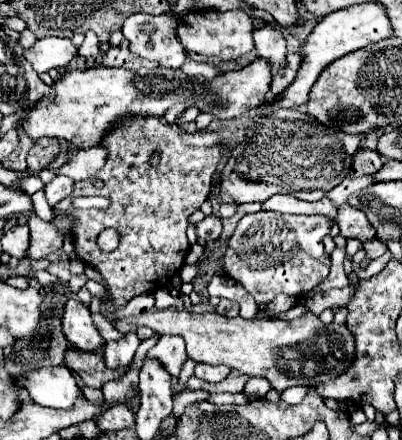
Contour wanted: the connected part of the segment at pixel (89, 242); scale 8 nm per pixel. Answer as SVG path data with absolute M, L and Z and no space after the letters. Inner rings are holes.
M162 116L160 118L136 118L136 122L124 122L124 126L116 126L104 142L100 142L108 150L106 164L88 180L78 180L74 182L74 190L68 198L58 202L54 208L60 214L70 216L72 222L72 242L74 242L74 252L76 256L92 264L104 278L108 286L108 296L112 298L112 304L116 308L124 306L130 298L140 296L140 294L152 294L162 286L170 286L170 280L178 274L178 270L184 266L186 260L186 250L190 248L186 240L186 228L188 228L188 216L206 202L206 198L212 192L212 176L222 160L222 150L224 144L220 142L218 134L210 130L196 130L194 134L182 130L178 124L166 122ZM160 150L160 164L152 166L150 156L152 152ZM76 196L106 196L112 200L110 208L106 210L76 210L72 206L72 200ZM104 228L114 228L120 234L120 244L112 252L102 252L98 248L98 234Z

